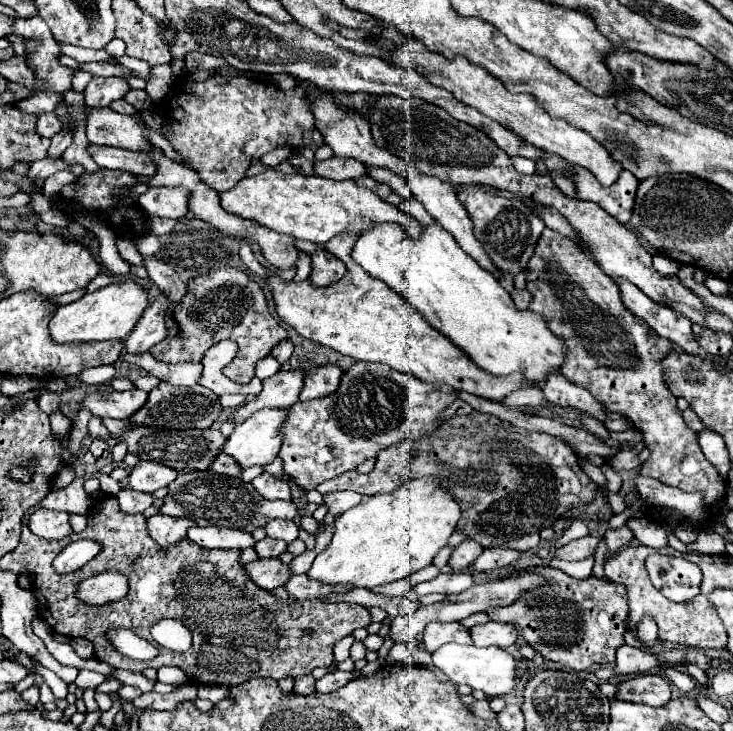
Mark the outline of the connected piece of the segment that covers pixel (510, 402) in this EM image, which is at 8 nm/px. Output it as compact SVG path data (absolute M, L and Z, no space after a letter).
M529 387L512 392L503 400L503 404L514 409L522 406L540 407L546 403L543 391L539 387Z

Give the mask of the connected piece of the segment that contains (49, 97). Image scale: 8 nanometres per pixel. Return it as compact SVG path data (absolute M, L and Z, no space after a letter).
M35 92L33 96L17 102L15 106L21 108L27 114L43 114L43 112L51 112L55 106L59 104L59 100L55 98L55 92Z

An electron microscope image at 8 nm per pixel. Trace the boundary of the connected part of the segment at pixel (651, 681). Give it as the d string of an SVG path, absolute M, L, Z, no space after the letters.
M635 674L617 684L615 698L657 708L671 700L671 684L661 674Z

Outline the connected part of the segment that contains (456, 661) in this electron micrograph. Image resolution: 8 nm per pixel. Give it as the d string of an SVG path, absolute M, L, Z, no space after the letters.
M443 644L433 656L435 668L439 668L451 682L467 684L473 690L483 690L489 698L511 694L515 686L515 658L497 646L477 648L477 646L461 646L461 644Z

